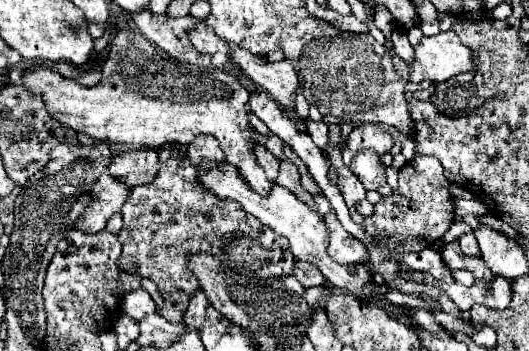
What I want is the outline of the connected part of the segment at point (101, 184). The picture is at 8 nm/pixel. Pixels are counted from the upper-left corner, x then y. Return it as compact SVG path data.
M103 174L91 190L95 194L95 200L91 206L85 208L83 216L77 220L75 226L81 228L83 232L95 234L105 228L105 222L115 212L119 212L119 208L125 204L125 198L131 194L131 188L119 178Z

